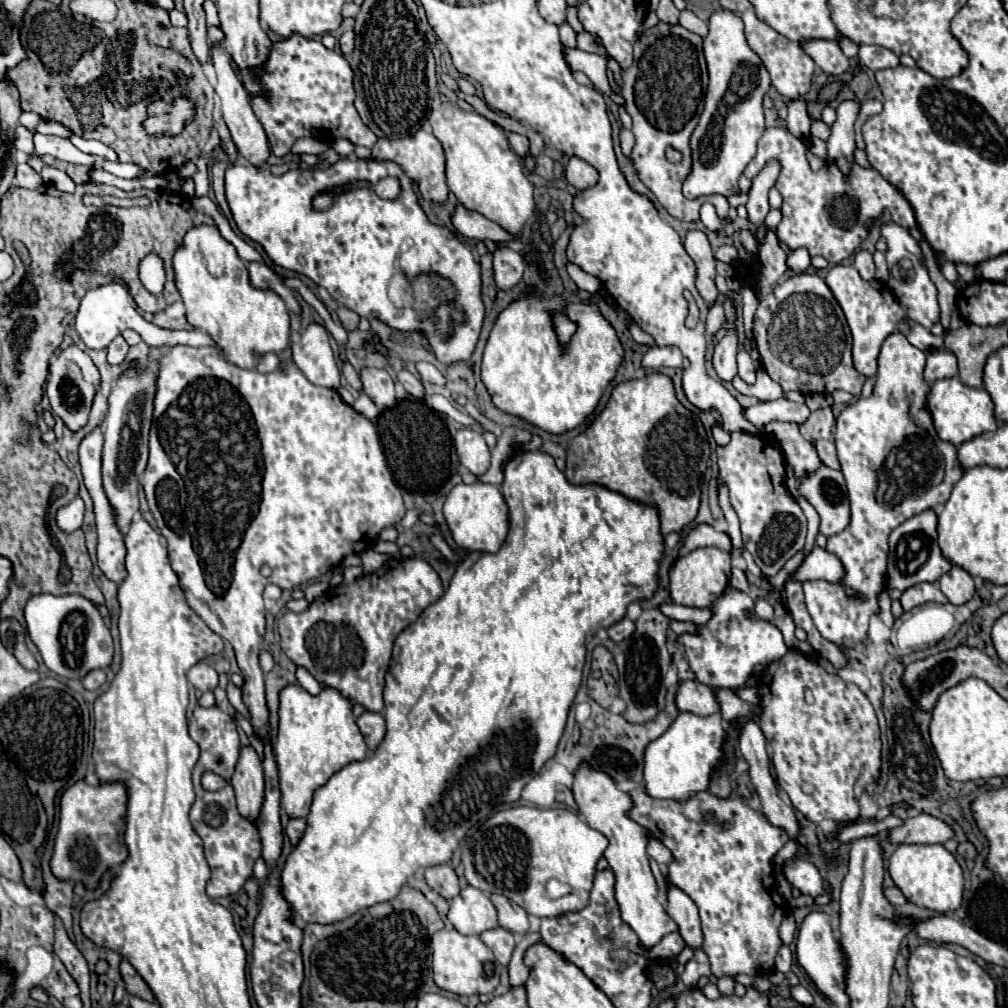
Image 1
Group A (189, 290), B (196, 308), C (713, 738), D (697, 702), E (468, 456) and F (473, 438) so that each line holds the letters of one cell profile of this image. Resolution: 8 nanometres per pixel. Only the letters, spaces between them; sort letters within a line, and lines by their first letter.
A B
C
D
E F

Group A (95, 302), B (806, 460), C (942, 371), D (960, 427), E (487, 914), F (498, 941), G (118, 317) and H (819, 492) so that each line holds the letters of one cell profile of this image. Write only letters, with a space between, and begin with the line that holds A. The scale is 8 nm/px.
A G
B
C
D
E
F
H

